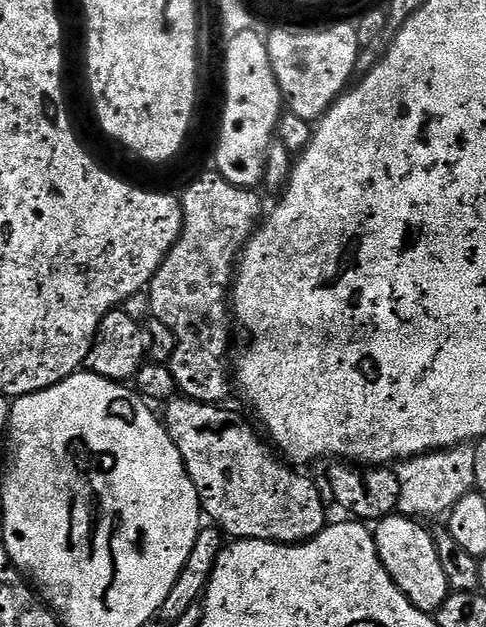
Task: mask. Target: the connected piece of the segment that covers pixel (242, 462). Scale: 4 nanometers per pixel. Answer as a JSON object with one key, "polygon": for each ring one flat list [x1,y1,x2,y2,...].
{"polygon":[[176,395,167,401,165,408,167,434,173,439,177,451,181,451,181,459,185,463,189,479,193,479,193,487,197,487,200,506,204,514,210,520,212,517,216,521,212,522,228,538,245,541,261,539,276,541,282,545,297,545,301,541,310,541,327,528,329,518,318,487,303,474,306,472,292,467,286,460,276,456,272,446,243,422,241,414,223,409,227,407,222,404,206,405,203,401,195,401,182,395]]}

